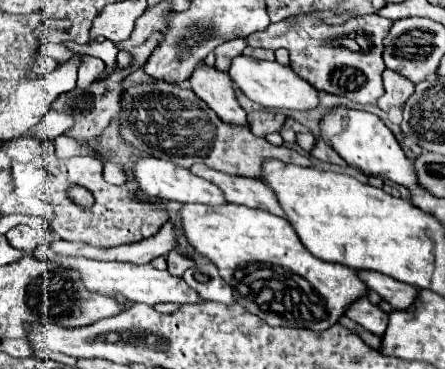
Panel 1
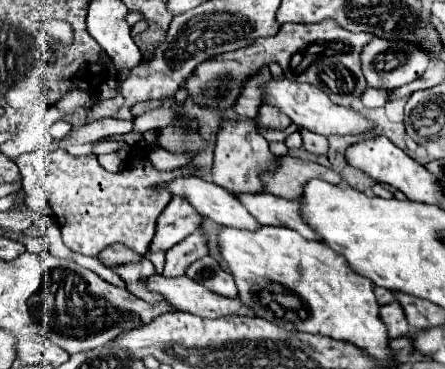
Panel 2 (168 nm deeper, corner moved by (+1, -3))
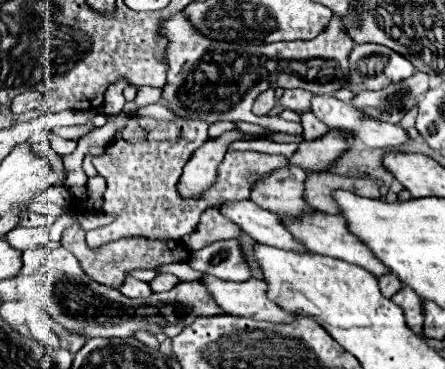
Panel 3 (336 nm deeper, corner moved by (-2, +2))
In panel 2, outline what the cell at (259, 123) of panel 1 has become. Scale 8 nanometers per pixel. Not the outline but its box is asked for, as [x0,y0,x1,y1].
[259,104,291,130]

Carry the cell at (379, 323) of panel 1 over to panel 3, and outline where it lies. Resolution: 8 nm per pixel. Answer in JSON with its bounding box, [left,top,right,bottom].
[392,287,424,335]

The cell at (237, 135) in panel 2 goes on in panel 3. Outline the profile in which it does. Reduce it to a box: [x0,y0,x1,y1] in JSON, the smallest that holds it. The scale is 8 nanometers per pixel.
[250,163,310,215]

